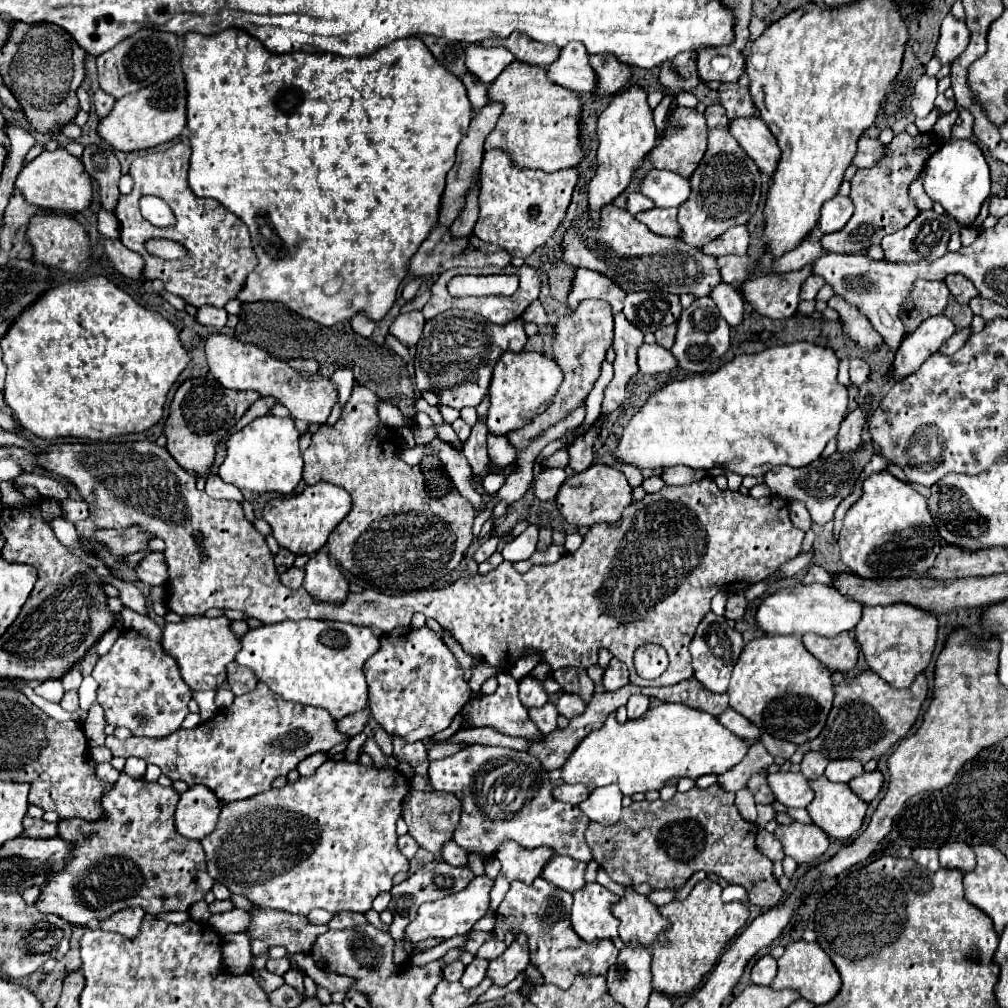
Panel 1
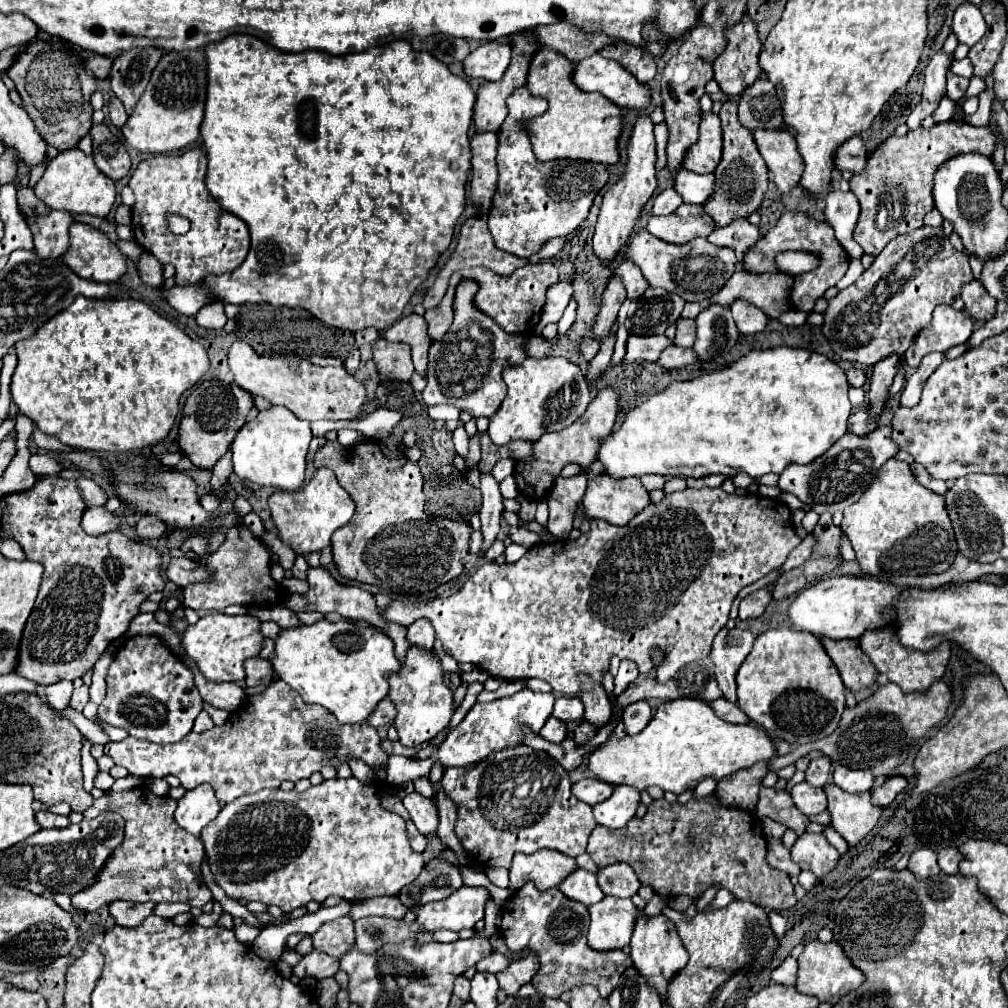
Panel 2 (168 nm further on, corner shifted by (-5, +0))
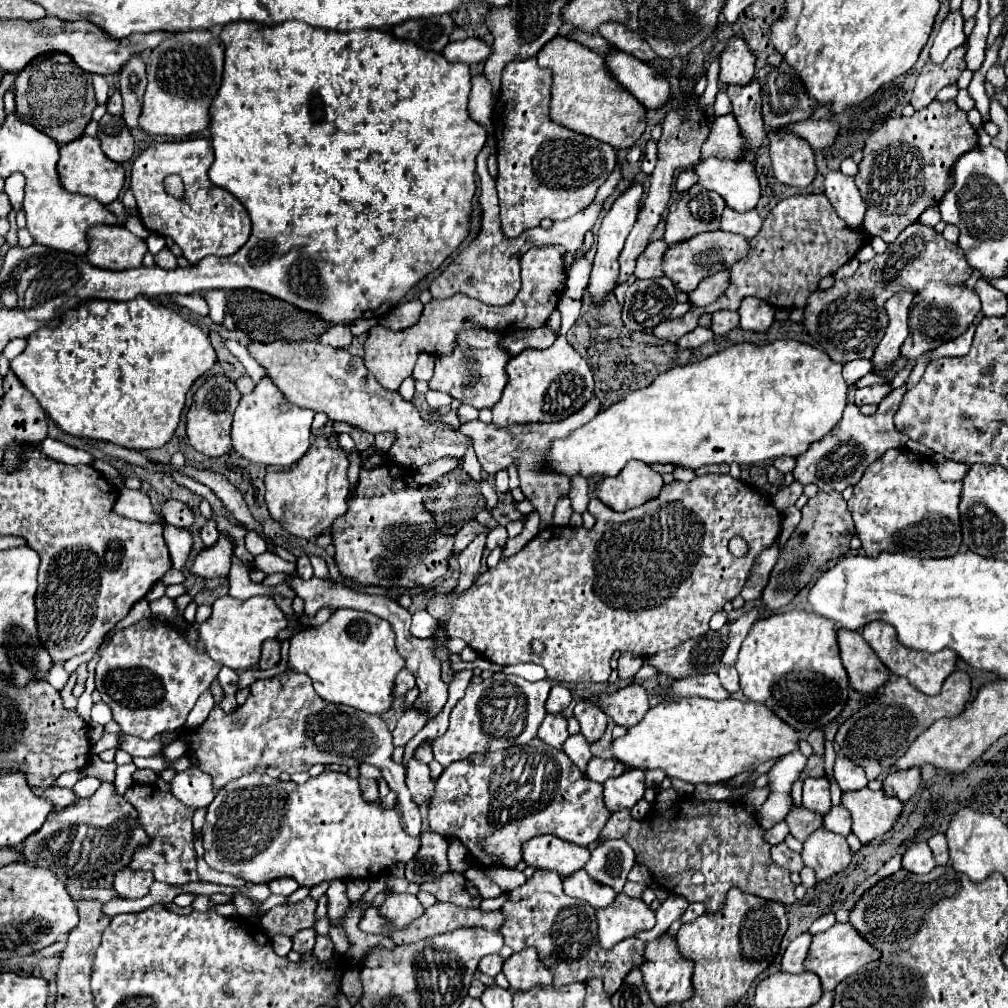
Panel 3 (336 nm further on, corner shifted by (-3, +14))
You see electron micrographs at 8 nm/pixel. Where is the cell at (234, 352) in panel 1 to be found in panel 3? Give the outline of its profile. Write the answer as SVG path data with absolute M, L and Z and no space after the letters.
M276 340L270 344L252 342L248 350L266 368L268 376L284 392L288 402L302 408L312 408L314 412L324 412L330 420L352 424L364 432L394 432L396 440L388 454L390 462L396 466L416 470L444 456L462 462L468 450L468 436L440 420L424 420L412 402L406 402L398 392L380 386L364 368L362 358L352 356L348 350L322 346L320 342L306 344L284 340Z

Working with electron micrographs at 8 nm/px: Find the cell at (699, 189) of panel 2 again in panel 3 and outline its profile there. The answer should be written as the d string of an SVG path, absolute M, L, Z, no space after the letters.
M708 158L700 160L694 170L700 176L700 184L718 192L736 212L748 212L756 208L760 200L760 180L752 162Z

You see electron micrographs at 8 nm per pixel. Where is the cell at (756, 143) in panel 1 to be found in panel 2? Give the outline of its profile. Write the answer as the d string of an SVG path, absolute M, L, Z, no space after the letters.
M752 130L754 142L768 166L774 174L774 184L788 192L794 188L802 176L804 162L796 150L794 136L788 130Z

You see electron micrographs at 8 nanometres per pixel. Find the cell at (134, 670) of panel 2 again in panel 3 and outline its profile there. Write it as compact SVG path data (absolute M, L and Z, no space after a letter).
M155 618L144 619L124 630L118 630L100 650L96 664L96 690L102 702L110 706L122 732L142 740L176 730L186 724L198 696L216 680L222 664L206 654L204 644L188 644L184 634L172 624Z

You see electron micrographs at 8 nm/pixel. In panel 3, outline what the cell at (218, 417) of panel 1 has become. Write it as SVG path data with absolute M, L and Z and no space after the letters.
M226 376L208 378L208 382L196 392L194 404L186 416L186 434L190 444L202 452L204 456L222 456L232 450L230 442L230 428L232 428L232 414L238 408L240 392L232 380Z

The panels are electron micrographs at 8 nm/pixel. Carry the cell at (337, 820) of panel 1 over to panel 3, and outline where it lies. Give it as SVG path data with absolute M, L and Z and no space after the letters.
M322 772L302 786L260 774L248 774L232 780L218 790L216 798L208 806L202 836L206 850L204 860L208 866L218 872L240 876L250 884L268 884L282 876L296 880L300 886L316 886L334 878L362 878L370 882L382 876L392 864L406 864L412 860L420 848L420 840L404 832L394 808L384 810L378 802L368 804L362 798L358 780L340 772Z

